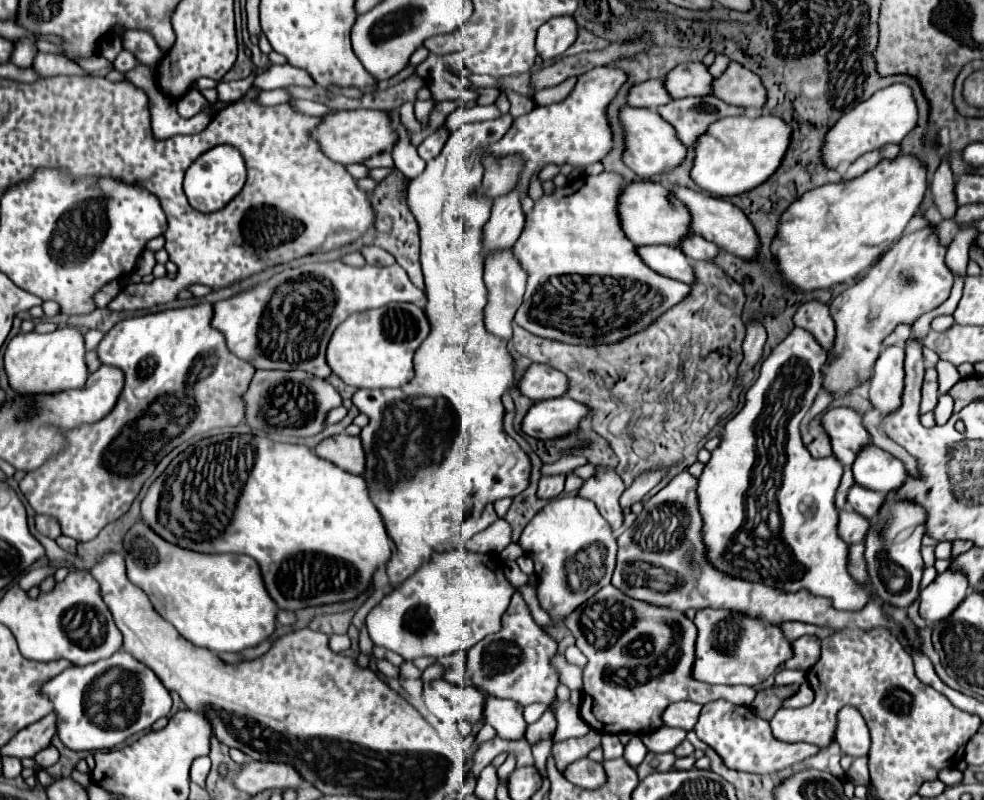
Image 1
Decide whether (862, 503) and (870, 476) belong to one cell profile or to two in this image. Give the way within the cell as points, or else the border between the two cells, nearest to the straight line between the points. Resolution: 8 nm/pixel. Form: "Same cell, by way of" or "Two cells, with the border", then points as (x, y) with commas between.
Two cells, with the border (855, 483), (858, 483), (860, 486), (866, 487), (868, 490), (873, 490), (874, 492), (879, 492), (887, 495)

